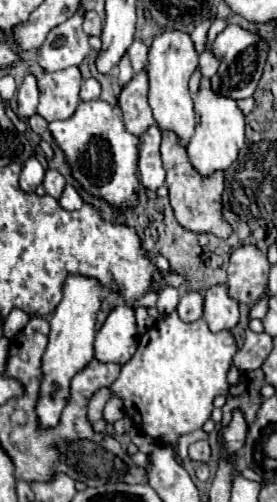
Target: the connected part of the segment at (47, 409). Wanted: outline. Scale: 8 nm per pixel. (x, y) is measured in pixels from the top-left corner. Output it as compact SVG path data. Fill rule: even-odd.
M68 275L62 285L62 301L52 313L50 325L50 341L42 359L42 389L40 401L36 405L36 413L42 427L52 427L60 419L60 411L68 399L70 379L82 371L94 357L94 337L96 337L96 313L102 305L102 285L94 277L84 275Z

